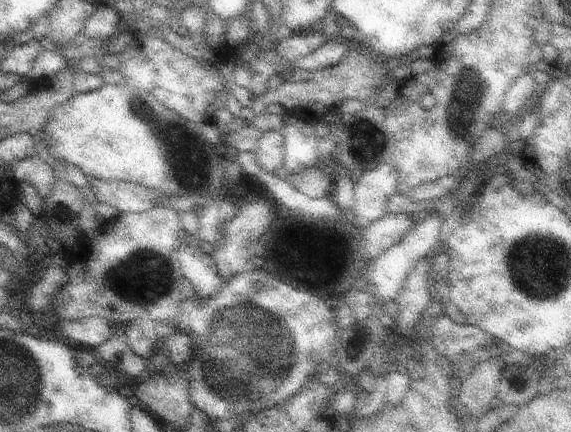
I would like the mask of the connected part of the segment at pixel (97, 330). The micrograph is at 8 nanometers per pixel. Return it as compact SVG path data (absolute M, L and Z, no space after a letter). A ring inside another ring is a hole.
M90 317L90 319L62 321L58 331L64 339L68 337L82 347L96 349L112 337L112 331L114 333L120 331L124 335L126 333L126 323L114 323L114 329L112 329L112 321L108 321L104 317Z

